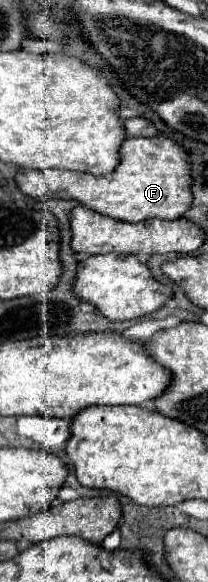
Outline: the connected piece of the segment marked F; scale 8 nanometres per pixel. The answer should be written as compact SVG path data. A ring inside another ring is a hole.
M166 136L126 138L120 148L120 164L108 176L92 176L68 170L24 170L16 176L20 190L32 198L72 198L124 222L148 218L176 220L192 206L192 166L184 146Z

